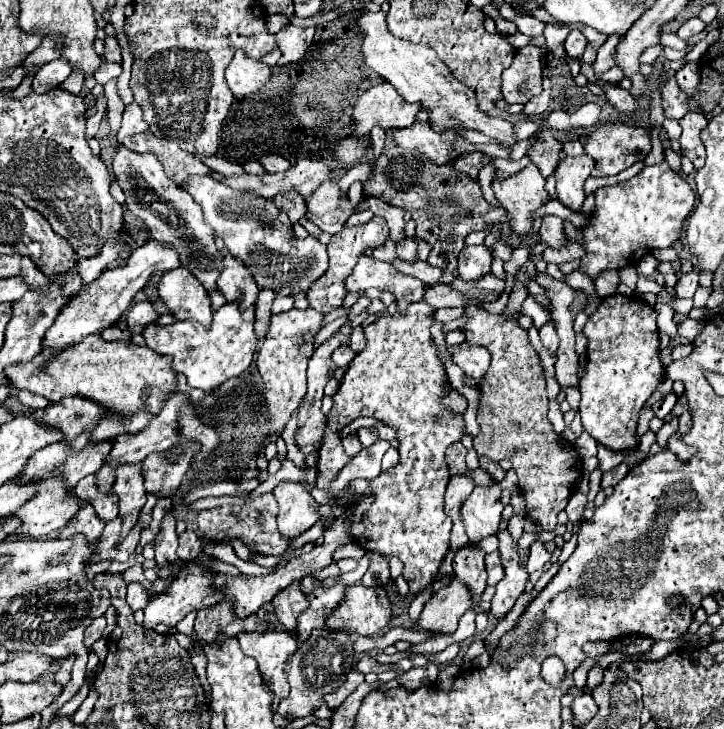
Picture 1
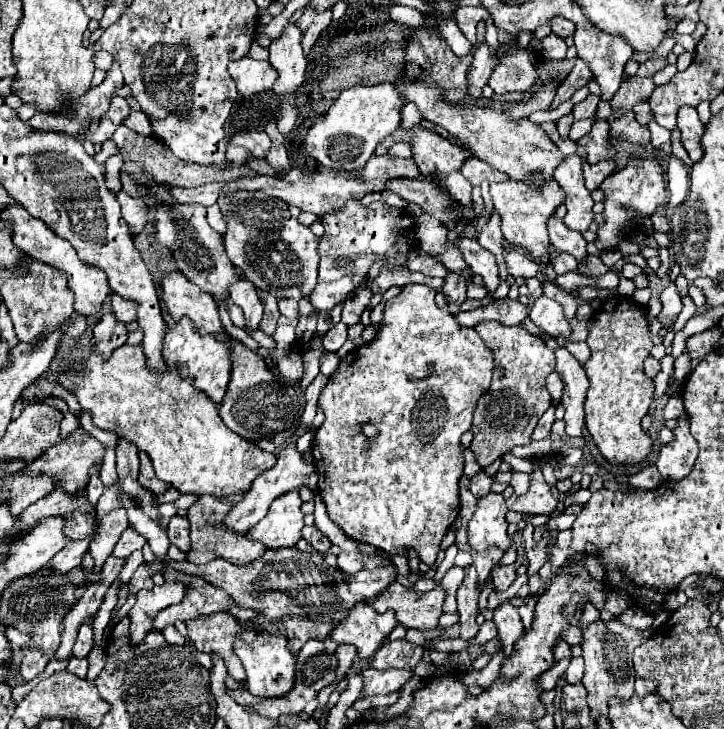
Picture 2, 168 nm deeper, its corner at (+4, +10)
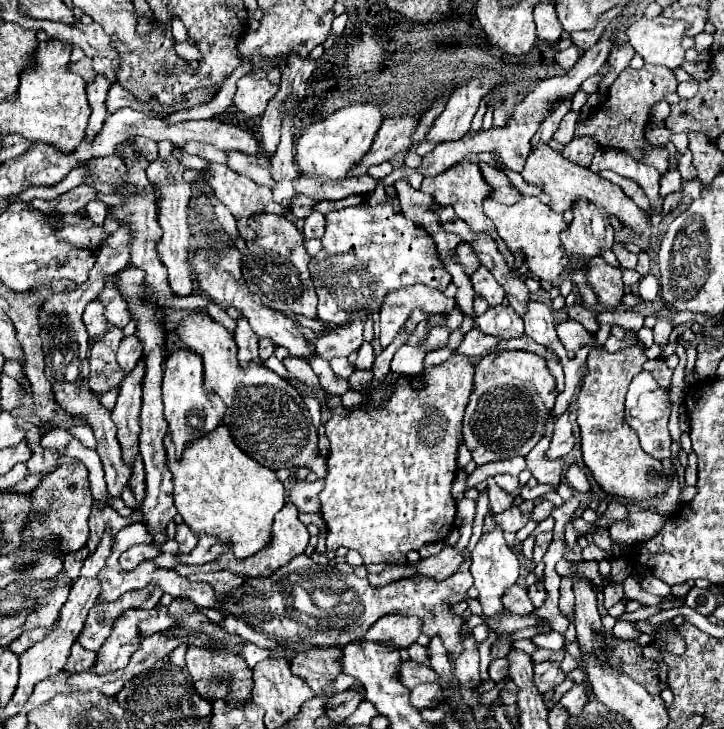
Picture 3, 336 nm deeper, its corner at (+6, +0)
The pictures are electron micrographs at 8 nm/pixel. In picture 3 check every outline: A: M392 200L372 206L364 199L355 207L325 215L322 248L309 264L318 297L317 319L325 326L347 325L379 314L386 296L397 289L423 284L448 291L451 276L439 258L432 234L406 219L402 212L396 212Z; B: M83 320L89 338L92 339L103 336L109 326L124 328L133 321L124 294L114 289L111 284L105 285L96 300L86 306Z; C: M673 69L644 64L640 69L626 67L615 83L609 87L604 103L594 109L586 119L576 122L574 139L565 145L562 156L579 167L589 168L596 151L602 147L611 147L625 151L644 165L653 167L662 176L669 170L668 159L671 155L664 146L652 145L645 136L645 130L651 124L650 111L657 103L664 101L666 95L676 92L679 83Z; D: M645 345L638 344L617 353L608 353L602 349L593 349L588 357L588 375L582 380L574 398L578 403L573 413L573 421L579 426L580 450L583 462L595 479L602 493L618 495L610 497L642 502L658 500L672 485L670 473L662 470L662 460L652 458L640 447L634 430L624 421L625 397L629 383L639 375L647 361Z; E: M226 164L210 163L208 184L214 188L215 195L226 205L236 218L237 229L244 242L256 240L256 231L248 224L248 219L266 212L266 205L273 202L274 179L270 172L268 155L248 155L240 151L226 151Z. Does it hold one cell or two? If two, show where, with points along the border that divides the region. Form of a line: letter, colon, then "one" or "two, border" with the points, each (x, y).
A: one
B: two, border (96, 300), (103, 306), (103, 317), (107, 321), (108, 326)
C: two, border (574, 138), (578, 136), (591, 137), (599, 147)
D: one
E: two, border (225, 165), (242, 175), (248, 176), (254, 182), (267, 186), (271, 190)

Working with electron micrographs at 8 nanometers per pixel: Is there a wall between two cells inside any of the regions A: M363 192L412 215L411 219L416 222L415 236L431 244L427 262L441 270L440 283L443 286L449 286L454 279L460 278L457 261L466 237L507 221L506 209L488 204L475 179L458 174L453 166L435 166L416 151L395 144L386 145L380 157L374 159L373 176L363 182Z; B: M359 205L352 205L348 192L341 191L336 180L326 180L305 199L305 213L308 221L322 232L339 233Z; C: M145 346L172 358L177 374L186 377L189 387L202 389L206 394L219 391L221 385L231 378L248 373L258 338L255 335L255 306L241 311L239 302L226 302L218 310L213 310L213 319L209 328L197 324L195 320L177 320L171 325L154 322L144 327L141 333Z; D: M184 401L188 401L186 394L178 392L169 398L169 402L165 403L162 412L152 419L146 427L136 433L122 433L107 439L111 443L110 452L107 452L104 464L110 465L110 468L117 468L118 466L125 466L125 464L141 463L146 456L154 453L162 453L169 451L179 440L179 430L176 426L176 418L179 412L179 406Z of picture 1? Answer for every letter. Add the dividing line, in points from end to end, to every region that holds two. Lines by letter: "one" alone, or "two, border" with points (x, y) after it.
A: one
B: one
C: one
D: one

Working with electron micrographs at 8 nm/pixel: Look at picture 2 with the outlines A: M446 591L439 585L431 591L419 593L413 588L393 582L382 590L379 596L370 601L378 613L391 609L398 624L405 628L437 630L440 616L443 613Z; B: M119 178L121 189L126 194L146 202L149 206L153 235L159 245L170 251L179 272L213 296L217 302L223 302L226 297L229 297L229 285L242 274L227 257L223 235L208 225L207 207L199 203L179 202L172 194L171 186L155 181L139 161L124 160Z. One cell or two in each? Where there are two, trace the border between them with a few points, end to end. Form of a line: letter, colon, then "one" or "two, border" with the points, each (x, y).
A: one
B: one

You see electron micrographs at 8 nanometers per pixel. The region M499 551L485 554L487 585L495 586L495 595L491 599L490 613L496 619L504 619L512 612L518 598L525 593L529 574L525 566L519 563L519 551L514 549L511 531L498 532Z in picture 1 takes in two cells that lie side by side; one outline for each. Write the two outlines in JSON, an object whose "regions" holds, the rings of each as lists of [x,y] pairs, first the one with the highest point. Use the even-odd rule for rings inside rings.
{"regions":[[[[504,529],[498,532],[499,552],[504,566],[504,578],[495,585],[495,595],[491,599],[490,613],[496,619],[504,619],[512,612],[518,598],[525,593],[525,585],[529,574],[525,566],[519,563],[519,551],[514,549],[511,531]]],[[[498,550],[493,553],[485,554],[485,566],[487,572],[487,585],[495,586],[504,578],[504,566],[502,565],[500,552]]]]}

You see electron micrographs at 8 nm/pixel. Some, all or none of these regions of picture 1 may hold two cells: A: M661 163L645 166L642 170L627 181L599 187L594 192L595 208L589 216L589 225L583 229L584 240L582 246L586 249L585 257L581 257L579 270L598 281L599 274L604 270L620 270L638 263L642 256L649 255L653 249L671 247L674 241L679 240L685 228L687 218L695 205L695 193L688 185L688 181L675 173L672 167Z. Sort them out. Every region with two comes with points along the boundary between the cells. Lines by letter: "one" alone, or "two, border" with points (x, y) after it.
A: one

